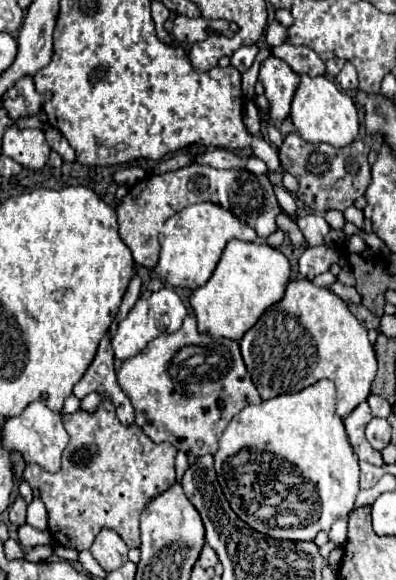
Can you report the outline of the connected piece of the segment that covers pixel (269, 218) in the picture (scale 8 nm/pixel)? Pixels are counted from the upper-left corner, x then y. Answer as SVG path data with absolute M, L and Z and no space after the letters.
M194 163L190 167L164 173L164 175L150 175L136 185L130 187L122 203L118 205L118 223L120 223L120 237L130 247L132 257L138 265L146 269L154 269L158 265L158 233L168 217L176 215L184 207L198 203L198 201L212 201L226 209L236 211L244 217L244 221L258 233L260 239L266 239L272 235L278 227L274 223L276 215L282 211L276 203L272 183L268 177L256 177L248 171L236 171L236 169L214 169L208 165Z

